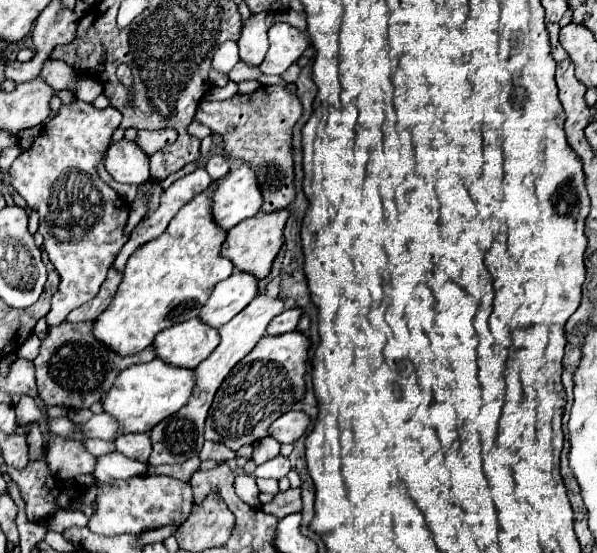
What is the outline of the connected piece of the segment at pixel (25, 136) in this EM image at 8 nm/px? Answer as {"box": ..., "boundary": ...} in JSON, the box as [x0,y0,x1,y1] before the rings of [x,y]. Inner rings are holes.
{"box":[19,124,43,153],"boundary":[[[39,124],[38,126],[29,128],[20,133],[21,138],[19,139],[19,146],[22,153],[27,151],[32,146],[36,137],[40,135],[42,128],[43,126]]]}

